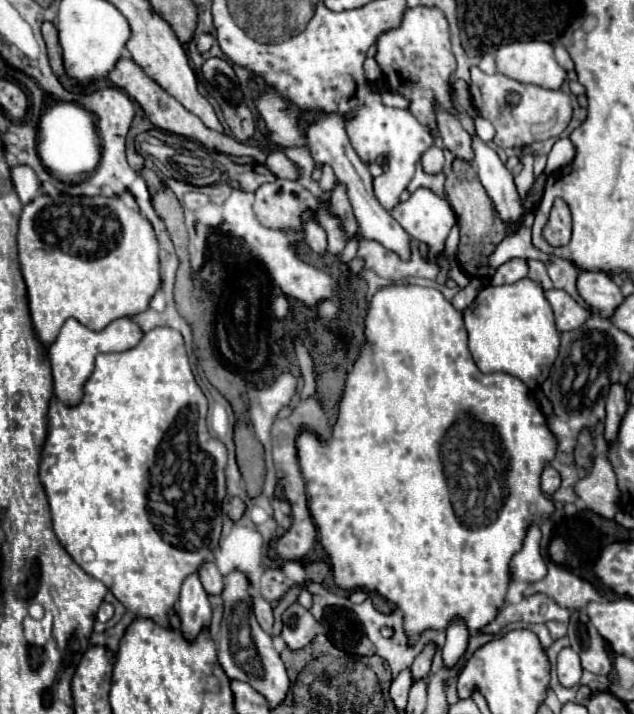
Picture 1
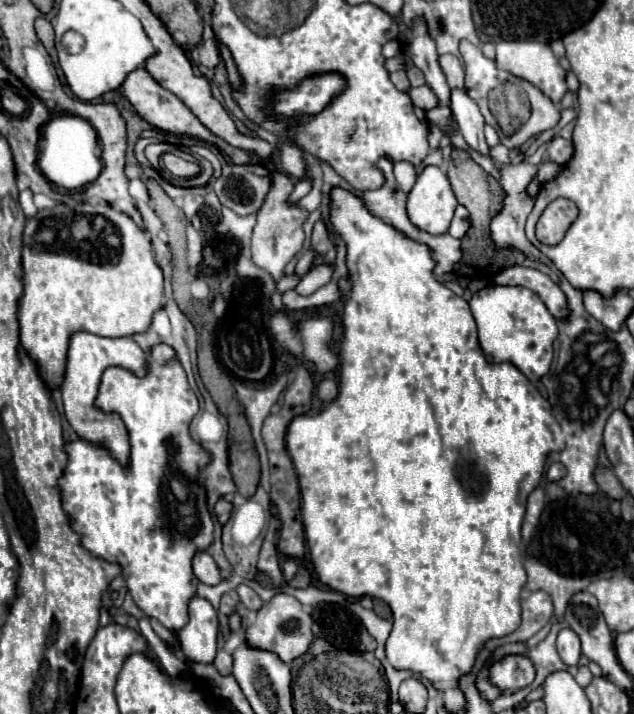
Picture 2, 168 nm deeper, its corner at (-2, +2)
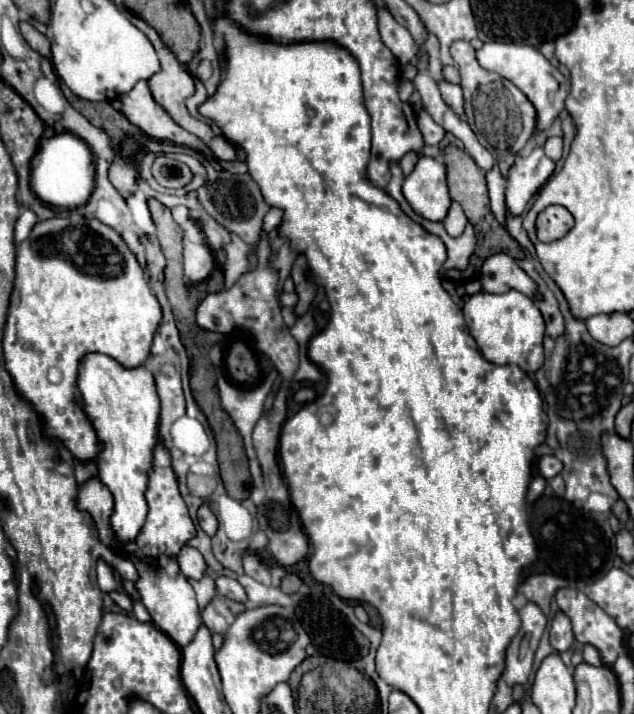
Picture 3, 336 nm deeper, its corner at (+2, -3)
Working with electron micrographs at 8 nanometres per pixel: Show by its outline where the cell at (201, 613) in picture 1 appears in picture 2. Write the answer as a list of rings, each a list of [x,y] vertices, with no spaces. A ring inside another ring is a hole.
[[[194,595],[188,603],[190,621],[178,631],[182,651],[188,659],[200,663],[212,663],[216,657],[216,637],[218,637],[218,617],[216,609],[208,599]]]

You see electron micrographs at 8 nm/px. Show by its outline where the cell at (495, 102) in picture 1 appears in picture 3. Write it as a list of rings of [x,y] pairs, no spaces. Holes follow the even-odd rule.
[[[454,42],[452,48],[452,58],[454,62],[458,62],[460,66],[460,74],[462,74],[462,92],[464,92],[464,114],[472,126],[472,118],[476,124],[476,130],[486,138],[486,142],[496,148],[498,152],[512,152],[516,154],[520,148],[524,148],[524,144],[530,140],[534,126],[536,126],[536,110],[530,104],[530,100],[510,82],[500,78],[498,74],[492,74],[488,70],[484,70],[476,56],[474,56],[474,48],[470,46],[470,42]]]

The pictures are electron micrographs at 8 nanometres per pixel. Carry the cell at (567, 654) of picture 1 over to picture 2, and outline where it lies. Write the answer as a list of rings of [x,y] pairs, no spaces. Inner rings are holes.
[[[562,629],[558,633],[558,655],[566,667],[578,667],[580,661],[580,639],[572,629]]]

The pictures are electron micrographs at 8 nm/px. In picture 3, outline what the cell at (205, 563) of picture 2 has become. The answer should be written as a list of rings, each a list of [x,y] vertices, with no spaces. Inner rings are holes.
[[[184,546],[176,556],[176,562],[186,578],[202,578],[202,574],[206,572],[206,562],[202,554],[192,546]]]

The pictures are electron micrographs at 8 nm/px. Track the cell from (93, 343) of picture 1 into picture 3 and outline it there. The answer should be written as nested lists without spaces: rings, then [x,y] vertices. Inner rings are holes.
[[[104,354],[84,356],[80,364],[78,388],[82,392],[84,410],[94,424],[100,442],[104,444],[98,456],[98,478],[112,492],[114,508],[108,524],[116,540],[116,550],[122,550],[128,542],[136,540],[148,514],[144,494],[148,490],[148,474],[152,470],[154,448],[158,444],[156,430],[160,400],[154,378],[144,366],[128,370]]]

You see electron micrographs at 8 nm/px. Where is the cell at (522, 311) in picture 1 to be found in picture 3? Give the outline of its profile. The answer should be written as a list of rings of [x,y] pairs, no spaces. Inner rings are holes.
[[[518,290],[504,294],[478,292],[470,296],[464,304],[464,318],[472,338],[476,340],[482,356],[494,364],[516,364],[526,372],[536,372],[544,362],[542,338],[544,338],[544,318],[532,298]]]

